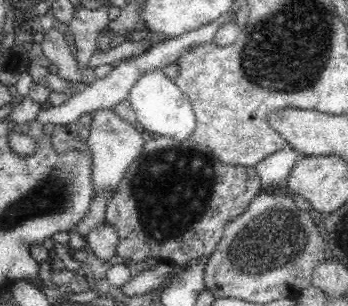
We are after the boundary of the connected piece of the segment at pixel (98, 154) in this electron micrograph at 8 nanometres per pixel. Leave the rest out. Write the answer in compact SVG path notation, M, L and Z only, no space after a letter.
M99 109L91 114L93 120L87 137L87 149L90 150L91 199L93 200L106 193L112 197L131 163L134 163L134 160L141 154L145 143L136 128L122 120L113 109Z

